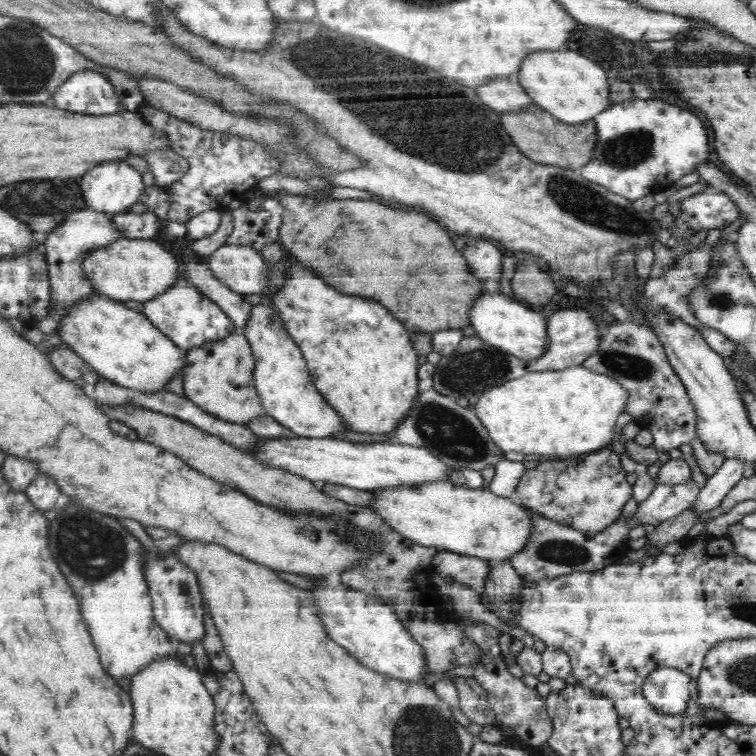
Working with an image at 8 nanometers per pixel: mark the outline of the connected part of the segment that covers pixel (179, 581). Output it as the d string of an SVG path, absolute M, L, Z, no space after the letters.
M174 553L146 558L145 579L149 585L149 597L153 604L153 615L156 622L168 636L178 638L182 642L196 642L204 638L204 607L198 577L179 563Z

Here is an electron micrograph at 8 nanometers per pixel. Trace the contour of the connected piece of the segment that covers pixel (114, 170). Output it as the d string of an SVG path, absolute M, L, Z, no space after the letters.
M106 160L102 164L95 165L81 176L81 180L80 188L86 208L106 212L110 216L129 211L134 204L138 204L138 198L142 196L145 186L142 183L142 175L126 161L120 160Z

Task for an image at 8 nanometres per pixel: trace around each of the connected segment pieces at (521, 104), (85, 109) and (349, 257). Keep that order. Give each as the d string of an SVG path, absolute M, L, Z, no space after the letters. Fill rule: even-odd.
M506 77L502 80L492 80L476 88L482 102L498 112L512 112L534 105L533 100L515 79Z
M83 69L82 72L74 73L54 92L51 100L54 100L56 108L94 116L116 115L118 111L122 110L120 96L117 95L116 88L110 83L109 78L100 72L94 72L93 69Z
M279 194L277 198L285 208L279 228L279 242L290 254L294 250L294 244L300 242L308 244L308 254L292 254L292 256L304 262L308 268L312 268L312 272L316 276L322 276L328 284L332 282L332 288L336 288L338 292L354 292L358 296L374 298L376 302L384 304L392 314L402 312L400 320L404 322L408 332L418 332L418 330L436 332L444 328L468 326L468 310L472 302L482 294L482 282L468 272L466 260L454 248L454 244L450 242L448 234L440 224L432 222L428 216L420 212L392 210L372 200L330 200L326 204L318 204L316 200L302 198L302 195ZM302 230L306 230L306 238L298 240L296 236ZM398 260L400 262L404 260L404 284L400 278L402 274L394 266L398 264ZM388 278L390 278L390 288L386 286ZM362 280L364 282L370 280L370 284L382 282L382 288L378 286L360 288L360 284L364 284ZM402 288L404 288L402 300L382 300L382 298L392 298L386 292L400 292Z

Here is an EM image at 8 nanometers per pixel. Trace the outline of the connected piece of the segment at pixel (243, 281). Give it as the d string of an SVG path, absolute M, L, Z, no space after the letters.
M224 244L206 261L222 284L241 295L262 294L268 284L268 268L261 250L249 245Z

